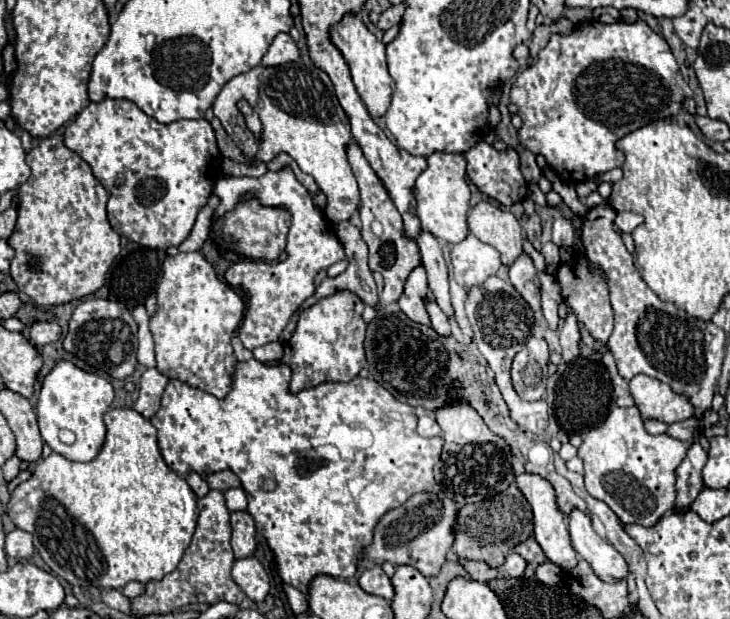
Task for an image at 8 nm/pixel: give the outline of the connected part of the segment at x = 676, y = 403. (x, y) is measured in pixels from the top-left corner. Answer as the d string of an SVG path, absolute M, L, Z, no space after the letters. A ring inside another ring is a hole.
M634 376L630 380L630 394L644 420L656 418L672 424L694 416L694 406L686 396L678 396L668 384L662 384L652 376Z

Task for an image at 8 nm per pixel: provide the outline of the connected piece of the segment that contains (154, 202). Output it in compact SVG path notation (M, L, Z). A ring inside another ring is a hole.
M130 100L90 102L64 132L64 144L92 168L94 178L108 190L108 222L124 238L156 250L180 246L190 234L200 208L206 204L216 180L222 174L222 158L216 146L214 130L208 120L178 120L160 124L146 116ZM124 174L126 182L116 186L116 176Z

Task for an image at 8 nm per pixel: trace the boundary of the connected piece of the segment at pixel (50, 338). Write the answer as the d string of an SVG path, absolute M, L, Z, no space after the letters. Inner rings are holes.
M36 322L30 326L30 338L36 346L58 342L60 336L62 336L62 328L58 326L58 322Z

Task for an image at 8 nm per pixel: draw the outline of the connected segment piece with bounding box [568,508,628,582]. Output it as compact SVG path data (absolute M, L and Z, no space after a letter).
M574 508L574 512L570 512L568 522L574 550L578 552L580 558L584 558L592 566L592 570L600 580L616 582L620 578L626 578L628 574L626 560L612 544L608 544L608 540L600 538L594 532L590 518L580 508Z

